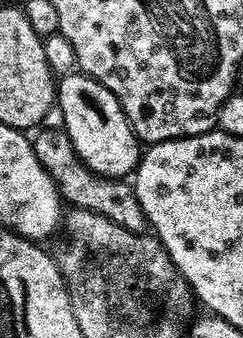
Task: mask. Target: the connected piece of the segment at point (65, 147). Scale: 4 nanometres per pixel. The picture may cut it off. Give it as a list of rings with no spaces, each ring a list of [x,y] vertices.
[[[44,129],[35,131],[32,147],[38,156],[38,162],[42,164],[42,168],[46,168],[46,172],[60,189],[61,199],[69,207],[98,212],[114,220],[114,224],[122,224],[122,228],[130,228],[130,232],[141,232],[149,225],[148,218],[142,210],[142,204],[138,202],[136,187],[131,181],[96,174],[76,155],[74,144],[64,129]]]

